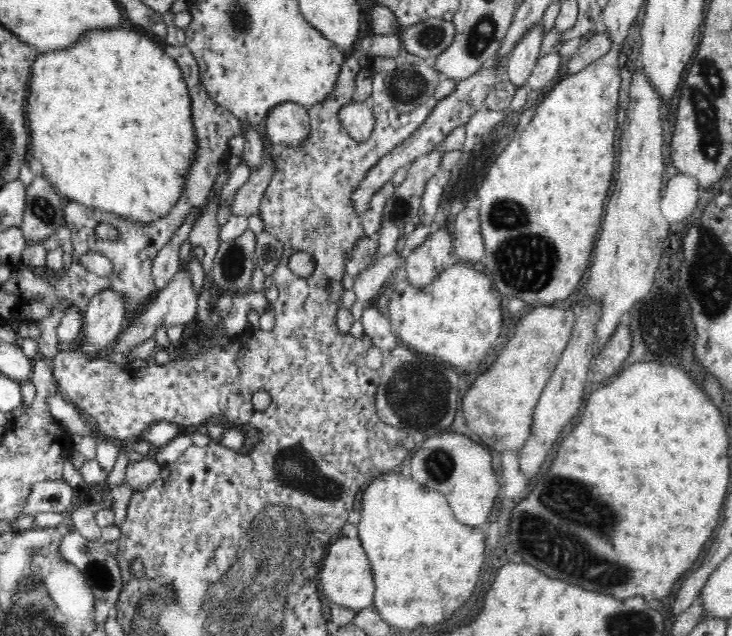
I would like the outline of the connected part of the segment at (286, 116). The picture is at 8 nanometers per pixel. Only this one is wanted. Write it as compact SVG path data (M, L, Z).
M283 101L270 108L263 123L274 146L299 143L309 131L307 108L293 101Z

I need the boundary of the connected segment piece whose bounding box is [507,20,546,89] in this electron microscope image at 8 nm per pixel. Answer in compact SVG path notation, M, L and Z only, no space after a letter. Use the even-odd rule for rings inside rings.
M537 20L526 34L522 34L522 38L516 42L514 50L511 50L508 57L507 80L510 80L516 89L524 86L536 67L540 50L542 50L544 34L546 34L544 24L542 20Z

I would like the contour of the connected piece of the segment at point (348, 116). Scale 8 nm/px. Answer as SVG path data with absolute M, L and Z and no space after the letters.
M354 100L344 102L335 113L342 126L350 132L355 139L366 139L371 134L374 117L370 108L370 102Z

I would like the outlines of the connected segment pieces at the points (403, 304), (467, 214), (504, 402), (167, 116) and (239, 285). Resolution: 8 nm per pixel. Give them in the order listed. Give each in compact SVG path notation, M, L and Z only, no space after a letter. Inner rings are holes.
M466 264L448 265L434 277L433 281L423 287L410 283L404 275L399 277L392 288L387 317L394 336L401 339L403 344L418 353L440 356L442 360L448 360L456 366L466 366L472 360L478 360L480 356L484 356L502 326L500 298L492 288L492 280L486 274Z
M464 208L454 218L454 248L464 260L480 260L484 256L478 214L472 208Z
M552 305L534 306L522 314L522 318L514 326L512 338L504 344L498 358L474 380L474 384L466 390L462 398L462 412L466 418L466 426L472 430L470 434L482 444L492 446L490 450L502 452L504 449L520 450L531 431L532 411L538 402L540 393L550 378L566 343L570 338L577 317L576 311L554 307Z
M126 24L101 29L86 29L86 32L82 32L80 36L76 37L68 48L39 53L31 65L26 104L24 105L24 116L29 131L29 152L40 160L43 174L63 198L118 213L126 219L149 223L158 217L163 217L174 206L178 195L182 192L183 177L188 172L189 160L194 155L195 148L190 104L190 95L188 95L186 81L183 80L182 71L178 69L176 62L148 37L140 36L138 32L134 32L131 25Z
M247 228L234 240L219 244L211 272L216 287L228 293L248 293L253 290L250 282L258 270L256 236Z

